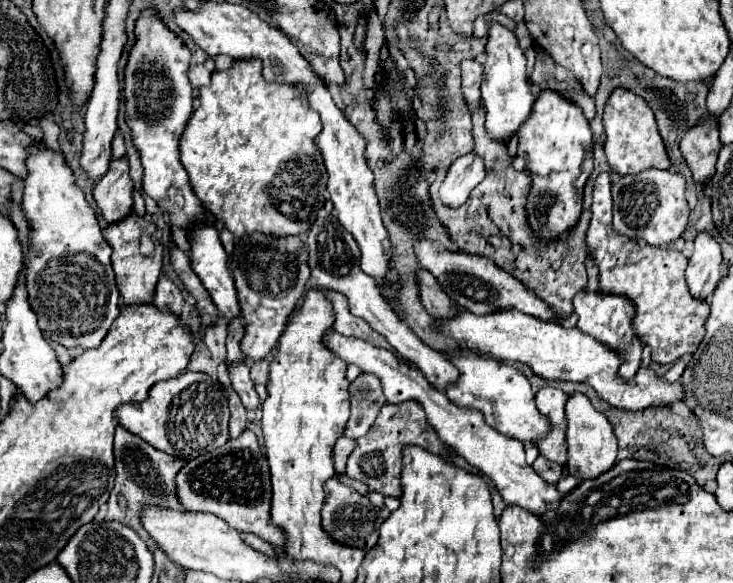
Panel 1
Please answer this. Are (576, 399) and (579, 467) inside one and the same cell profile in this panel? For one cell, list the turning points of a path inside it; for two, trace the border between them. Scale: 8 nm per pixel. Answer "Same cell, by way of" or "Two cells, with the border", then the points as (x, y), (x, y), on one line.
Same cell, by way of (599, 427)

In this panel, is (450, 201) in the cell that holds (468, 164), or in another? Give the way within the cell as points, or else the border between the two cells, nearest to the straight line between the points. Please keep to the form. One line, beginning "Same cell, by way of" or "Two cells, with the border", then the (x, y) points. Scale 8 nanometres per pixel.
Same cell, by way of (451, 179)

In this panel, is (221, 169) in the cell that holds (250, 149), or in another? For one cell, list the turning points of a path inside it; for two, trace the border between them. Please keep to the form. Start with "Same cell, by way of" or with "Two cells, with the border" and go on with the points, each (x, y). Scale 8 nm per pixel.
Same cell, by way of (236, 162)

